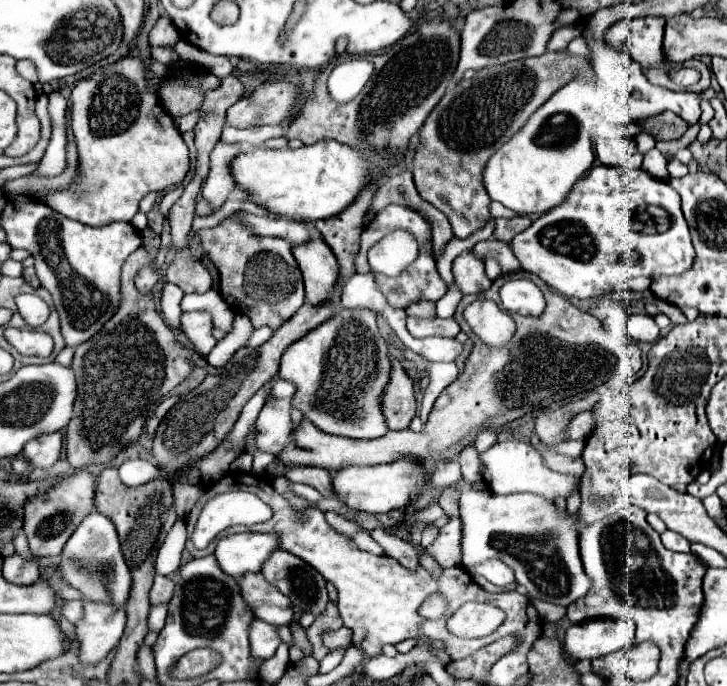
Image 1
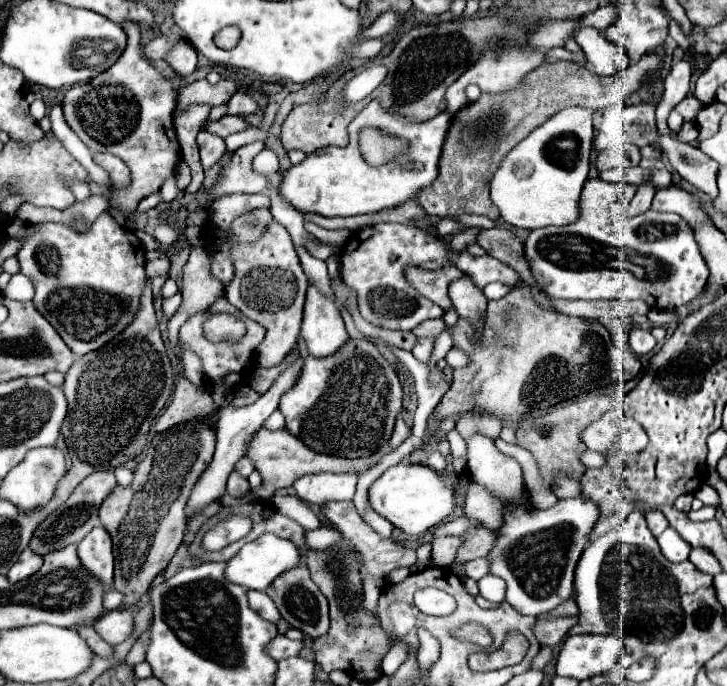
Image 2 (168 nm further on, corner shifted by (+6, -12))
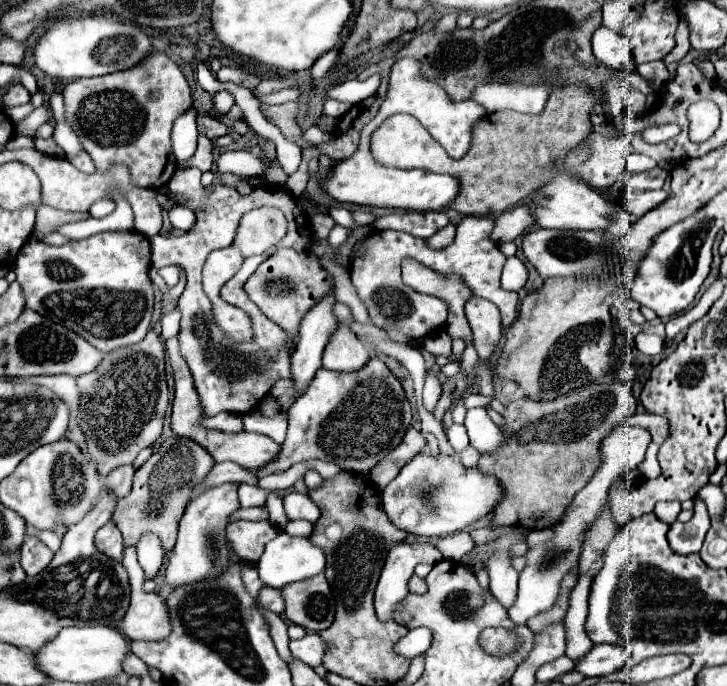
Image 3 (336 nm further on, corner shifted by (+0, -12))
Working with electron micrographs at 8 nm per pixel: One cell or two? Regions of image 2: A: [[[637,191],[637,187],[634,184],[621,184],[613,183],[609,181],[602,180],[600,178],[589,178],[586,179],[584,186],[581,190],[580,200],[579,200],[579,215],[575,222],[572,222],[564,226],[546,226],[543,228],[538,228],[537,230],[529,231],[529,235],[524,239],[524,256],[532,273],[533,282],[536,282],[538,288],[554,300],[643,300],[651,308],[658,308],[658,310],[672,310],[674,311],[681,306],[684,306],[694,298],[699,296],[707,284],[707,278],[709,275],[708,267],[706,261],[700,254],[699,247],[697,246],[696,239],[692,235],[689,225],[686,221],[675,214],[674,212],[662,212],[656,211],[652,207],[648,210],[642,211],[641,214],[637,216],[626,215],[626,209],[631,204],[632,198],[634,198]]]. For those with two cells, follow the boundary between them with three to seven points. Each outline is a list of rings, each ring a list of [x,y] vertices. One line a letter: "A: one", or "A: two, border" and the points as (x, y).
A: one

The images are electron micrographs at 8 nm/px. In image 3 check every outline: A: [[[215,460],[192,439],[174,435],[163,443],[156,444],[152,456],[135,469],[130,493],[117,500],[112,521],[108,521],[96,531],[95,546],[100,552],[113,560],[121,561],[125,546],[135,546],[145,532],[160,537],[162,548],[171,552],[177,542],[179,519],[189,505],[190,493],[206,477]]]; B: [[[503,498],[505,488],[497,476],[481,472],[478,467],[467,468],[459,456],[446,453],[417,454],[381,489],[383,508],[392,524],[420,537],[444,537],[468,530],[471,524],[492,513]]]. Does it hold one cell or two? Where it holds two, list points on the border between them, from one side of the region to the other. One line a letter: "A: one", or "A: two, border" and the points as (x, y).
A: two, border (112, 520), (119, 529), (122, 542), (125, 545)
B: one

